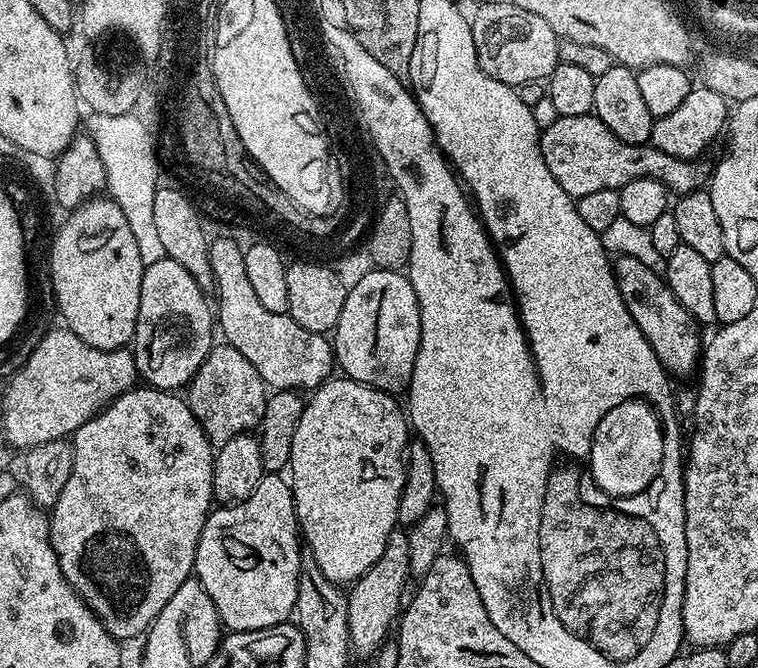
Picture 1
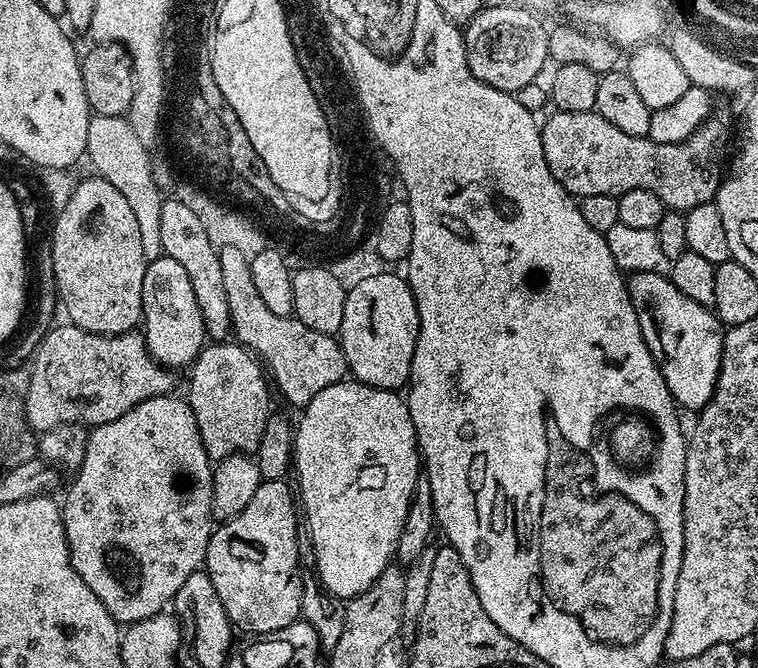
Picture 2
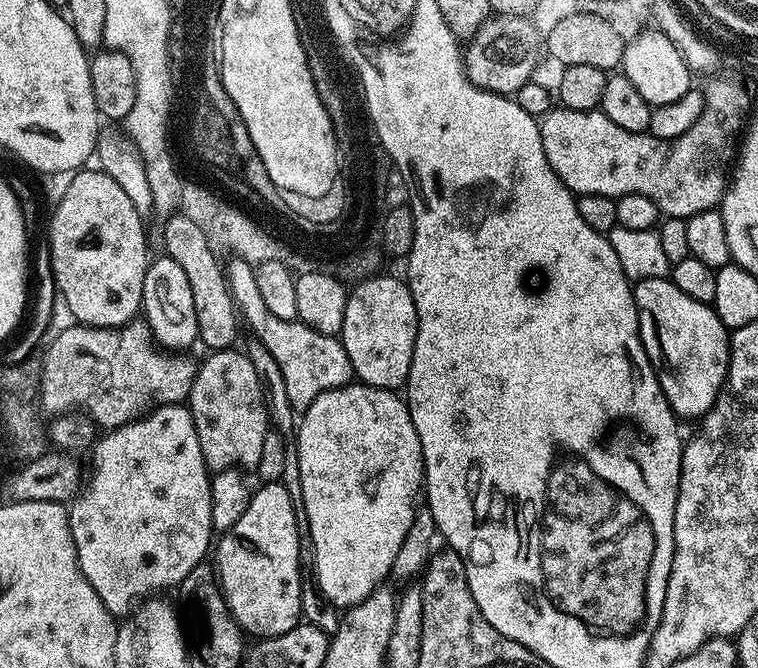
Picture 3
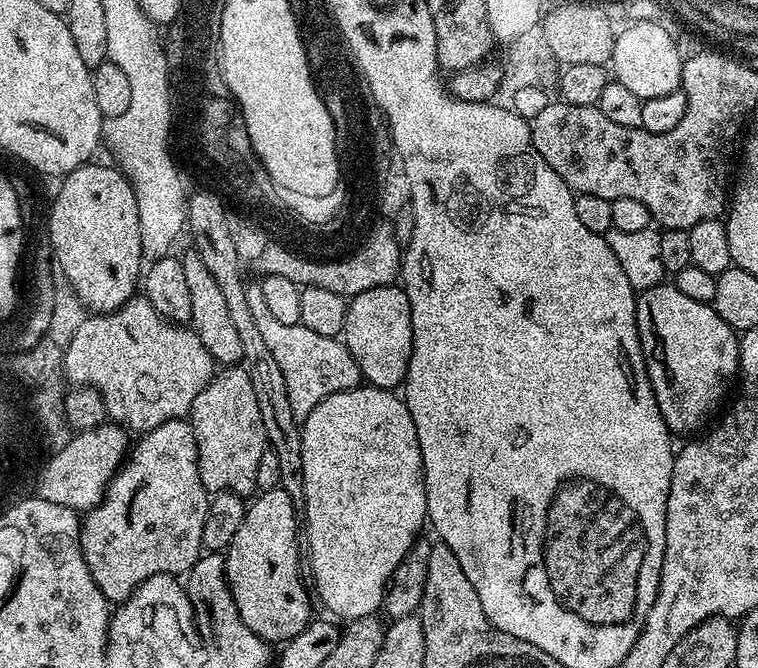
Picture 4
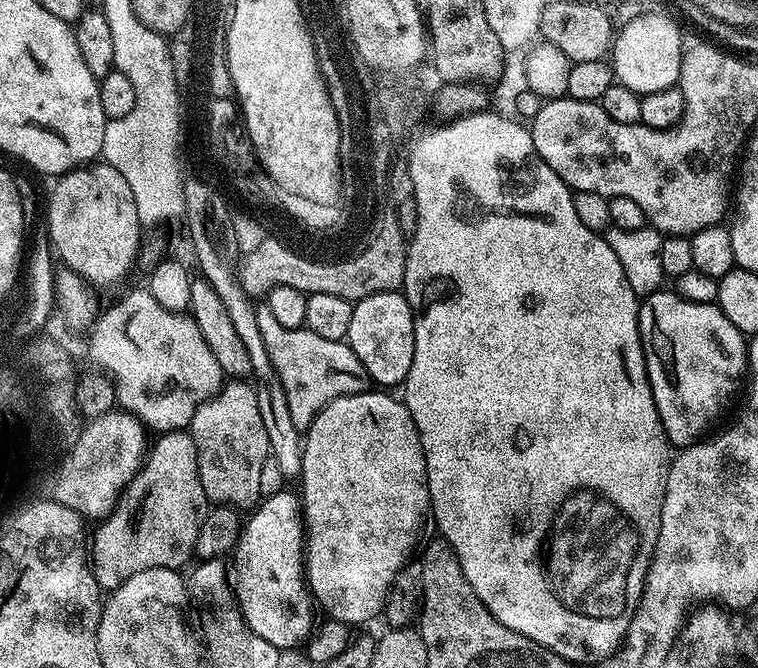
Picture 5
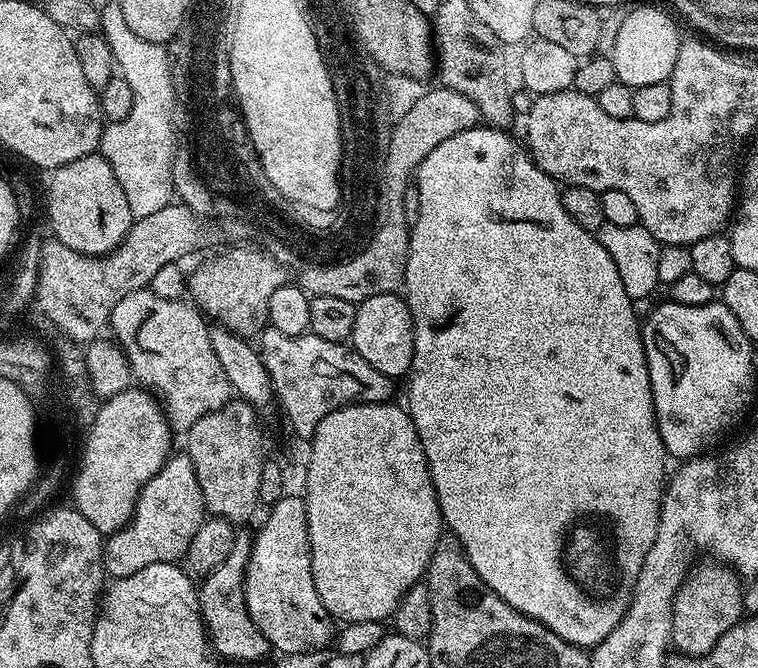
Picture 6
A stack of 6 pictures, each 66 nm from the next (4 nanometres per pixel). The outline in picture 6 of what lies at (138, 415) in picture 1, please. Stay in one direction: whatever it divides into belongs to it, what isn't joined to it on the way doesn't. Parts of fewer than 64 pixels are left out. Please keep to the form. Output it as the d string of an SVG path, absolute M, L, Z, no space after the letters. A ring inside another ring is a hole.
M186 454L176 455L169 455L162 470L146 482L136 500L132 521L121 532L113 532L105 539L104 570L109 577L135 574L154 563L175 564L187 557L190 541L206 518L206 509L194 474L194 462Z

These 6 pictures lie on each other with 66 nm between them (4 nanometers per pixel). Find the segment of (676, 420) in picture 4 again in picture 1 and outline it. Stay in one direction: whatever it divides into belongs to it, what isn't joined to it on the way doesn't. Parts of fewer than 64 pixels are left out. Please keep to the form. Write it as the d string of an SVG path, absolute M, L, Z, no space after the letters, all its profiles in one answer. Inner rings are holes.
M623 254L615 257L614 271L622 302L626 302L638 330L642 330L642 334L648 339L664 369L673 377L688 376L691 372L693 375L702 360L701 329L692 315L680 305L678 298L674 298L674 294L664 282L663 275L655 267L638 262L638 258Z

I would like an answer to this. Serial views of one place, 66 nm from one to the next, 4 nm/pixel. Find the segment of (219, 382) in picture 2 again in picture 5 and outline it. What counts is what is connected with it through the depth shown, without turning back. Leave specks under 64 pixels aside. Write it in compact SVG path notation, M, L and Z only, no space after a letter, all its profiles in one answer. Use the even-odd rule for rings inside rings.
M240 378L225 383L217 396L198 406L190 435L196 447L198 478L209 502L237 510L255 509L262 499L258 490L262 462L270 459L270 441L262 424L255 387Z

